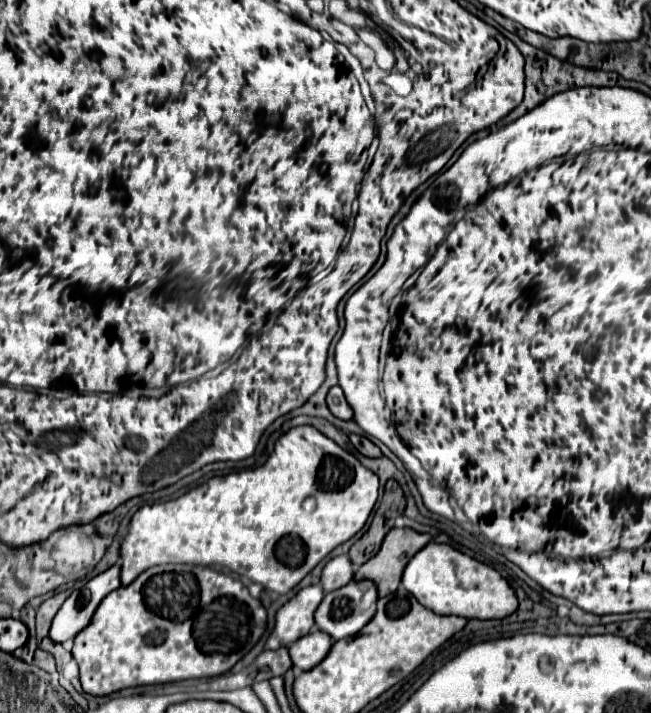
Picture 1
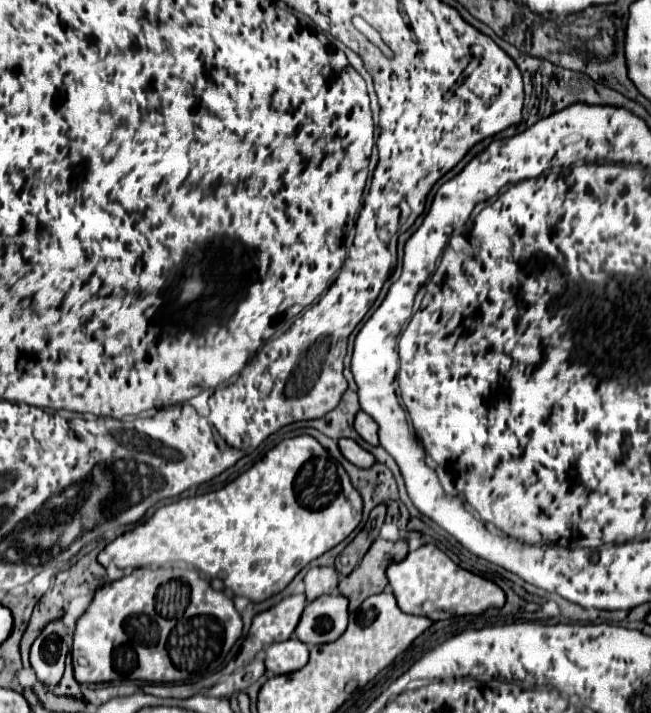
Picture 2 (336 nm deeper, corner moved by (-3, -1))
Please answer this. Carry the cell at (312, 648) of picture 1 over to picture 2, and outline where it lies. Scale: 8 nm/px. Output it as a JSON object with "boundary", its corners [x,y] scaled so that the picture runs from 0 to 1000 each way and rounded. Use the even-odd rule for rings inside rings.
{"boundary":[[[447,893],[410,910],[407,933],[416,947],[435,947],[469,935],[472,927],[475,927],[475,907],[456,899],[456,893]]]}

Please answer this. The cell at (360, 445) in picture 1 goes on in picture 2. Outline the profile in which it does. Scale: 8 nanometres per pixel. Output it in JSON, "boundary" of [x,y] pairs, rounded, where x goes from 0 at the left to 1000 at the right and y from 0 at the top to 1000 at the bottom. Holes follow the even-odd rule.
{"boundary":[[[524,616],[521,619],[521,630],[524,630],[524,635],[542,649],[542,652],[548,652],[548,655],[567,655],[567,652],[573,652],[576,649],[576,641],[567,635],[567,633],[561,633],[548,619],[542,619],[542,616]]]}

